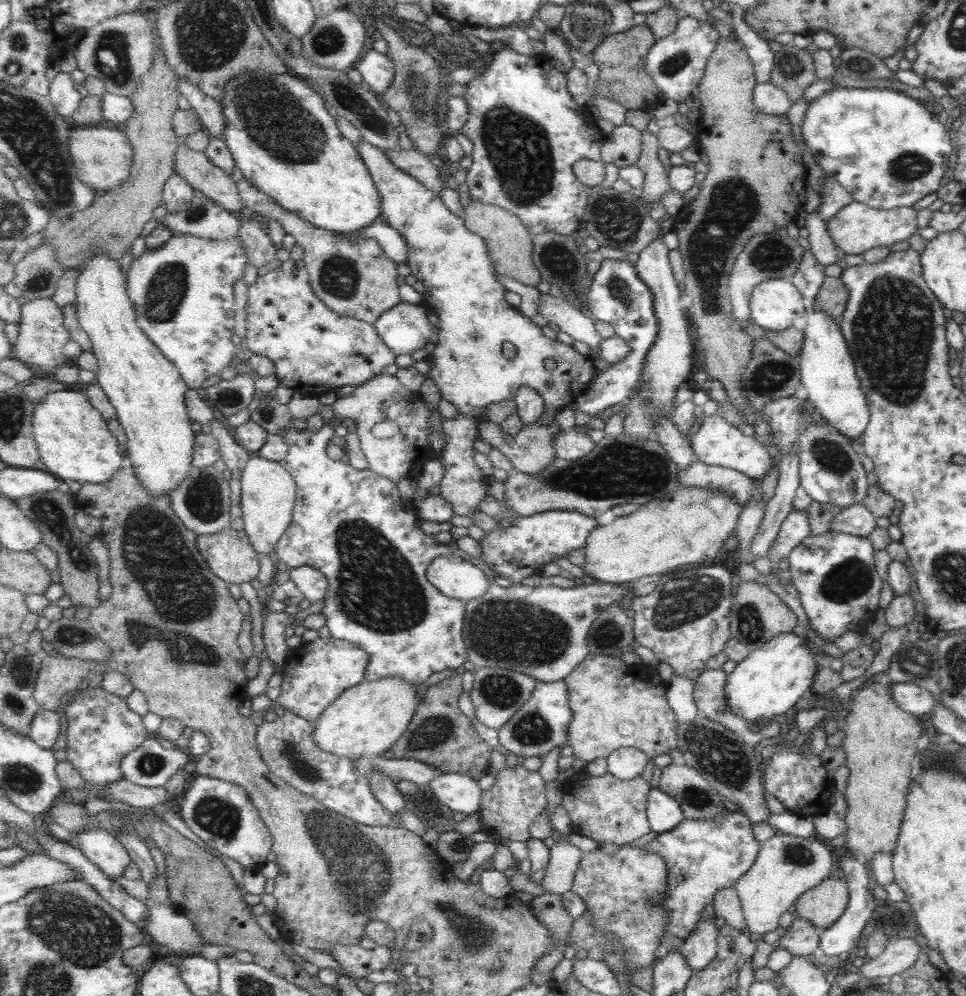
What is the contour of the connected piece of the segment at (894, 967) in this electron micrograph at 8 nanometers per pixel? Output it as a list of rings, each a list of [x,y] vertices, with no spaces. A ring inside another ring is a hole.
[[[888,936],[888,938],[879,956],[865,958],[862,966],[856,969],[863,978],[870,980],[878,976],[890,977],[908,969],[915,962],[918,953],[922,951],[912,939],[897,936]]]

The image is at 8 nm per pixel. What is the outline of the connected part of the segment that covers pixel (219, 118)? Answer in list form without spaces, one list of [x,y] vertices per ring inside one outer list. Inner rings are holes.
[[[179,76],[178,89],[180,94],[190,103],[193,110],[196,111],[210,136],[222,138],[222,132],[227,126],[223,105],[216,98],[205,94],[187,77]]]

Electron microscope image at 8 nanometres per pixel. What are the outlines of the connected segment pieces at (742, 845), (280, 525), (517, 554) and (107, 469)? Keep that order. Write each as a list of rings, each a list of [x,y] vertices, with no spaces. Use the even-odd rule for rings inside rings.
[[[728,811],[714,820],[687,818],[677,828],[658,835],[644,845],[656,852],[671,868],[665,909],[671,913],[667,935],[685,940],[699,923],[699,916],[707,904],[711,904],[719,889],[733,887],[735,881],[754,865],[758,854],[757,842],[751,832],[750,819],[741,813]]]
[[[254,455],[241,474],[242,511],[245,532],[259,554],[271,554],[290,528],[296,505],[298,484],[295,477],[278,461]]]
[[[551,510],[534,516],[517,516],[509,528],[485,532],[484,538],[478,541],[482,548],[479,558],[497,575],[511,584],[519,584],[523,578],[540,574],[543,564],[555,562],[555,558],[567,556],[571,550],[584,550],[595,528],[599,528],[595,517],[574,510]]]
[[[70,388],[50,393],[35,406],[34,437],[47,470],[67,483],[75,480],[81,484],[101,484],[114,478],[116,472],[127,465],[106,418],[91,405],[87,394]]]

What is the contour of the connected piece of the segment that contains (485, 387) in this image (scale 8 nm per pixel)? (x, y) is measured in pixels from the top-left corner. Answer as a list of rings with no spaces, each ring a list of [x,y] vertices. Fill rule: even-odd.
[[[365,139],[357,146],[381,193],[381,220],[396,228],[407,241],[407,265],[412,271],[411,274],[416,277],[417,285],[428,293],[428,301],[423,300],[423,303],[439,318],[440,330],[433,340],[434,351],[426,359],[430,371],[425,377],[434,381],[442,399],[452,403],[458,413],[479,421],[481,425],[486,423],[483,415],[489,405],[503,400],[514,400],[519,388],[523,386],[531,386],[543,395],[547,411],[558,412],[573,405],[583,395],[587,385],[591,385],[598,378],[600,370],[595,367],[594,358],[580,354],[571,345],[563,344],[557,339],[547,338],[541,332],[541,326],[535,325],[531,317],[524,316],[523,312],[505,300],[507,288],[497,280],[498,272],[492,263],[486,240],[479,236],[479,233],[467,228],[465,217],[456,215],[443,203],[440,196],[427,188],[427,185],[391,162],[385,150]],[[505,342],[515,346],[516,355],[512,360],[503,354]]]

